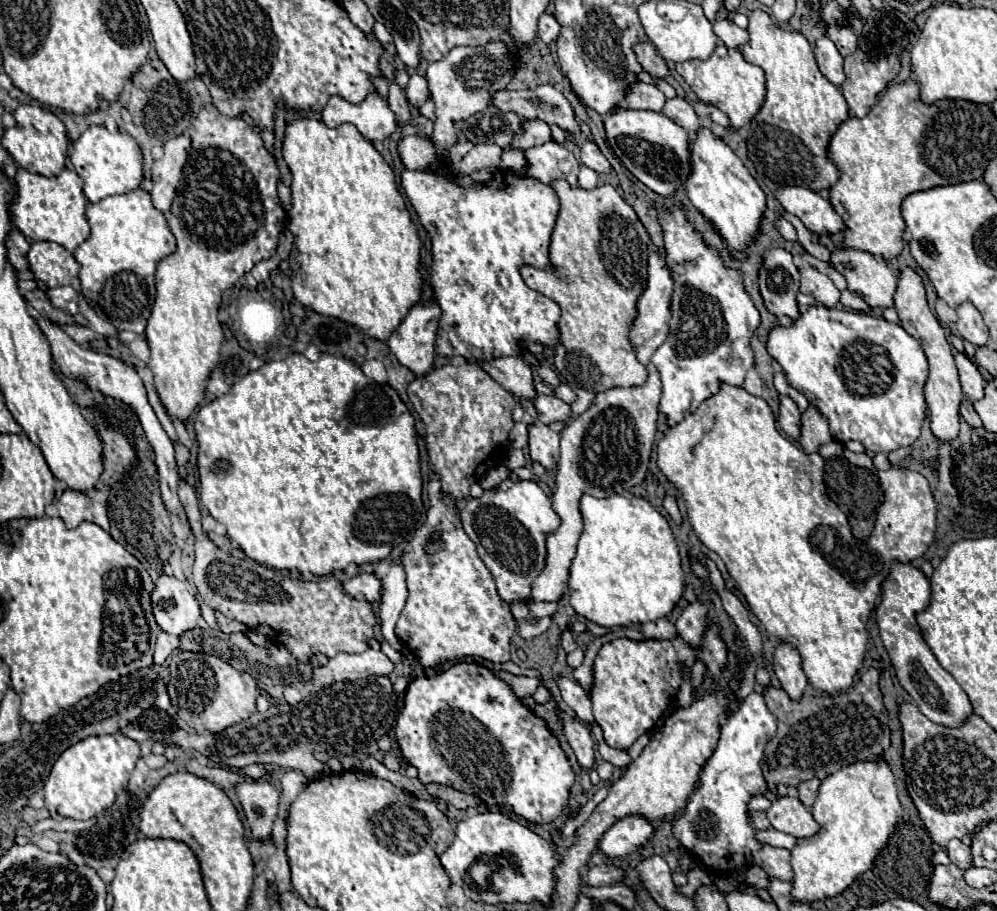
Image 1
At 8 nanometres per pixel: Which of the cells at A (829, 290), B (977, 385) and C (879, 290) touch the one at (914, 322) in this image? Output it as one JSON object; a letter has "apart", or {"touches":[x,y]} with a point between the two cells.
{"A":"apart","B":{"touches":[957,371]},"C":{"touches":[894,290]}}

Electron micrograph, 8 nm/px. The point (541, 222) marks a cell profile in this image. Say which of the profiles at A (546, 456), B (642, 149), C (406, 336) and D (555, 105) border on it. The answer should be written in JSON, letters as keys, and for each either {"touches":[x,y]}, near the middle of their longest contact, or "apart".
{"A":"apart","B":"apart","C":{"touches":[437,324]},"D":"apart"}

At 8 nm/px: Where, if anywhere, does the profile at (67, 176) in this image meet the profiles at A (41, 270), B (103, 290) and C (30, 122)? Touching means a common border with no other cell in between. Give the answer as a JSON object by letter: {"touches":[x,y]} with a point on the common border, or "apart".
{"A":{"touches":[54,241]},"B":{"touches":[88,225]},"C":{"touches":[40,173]}}

